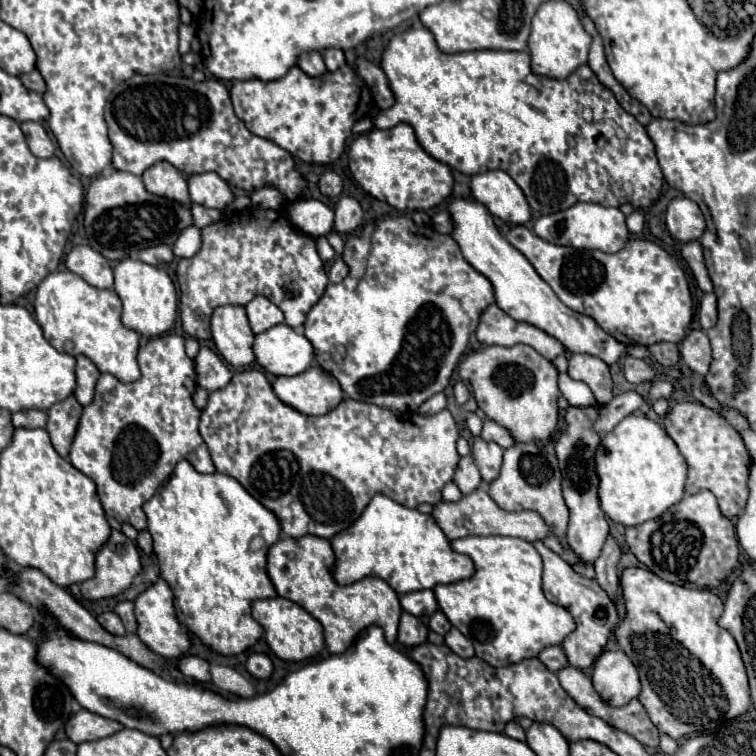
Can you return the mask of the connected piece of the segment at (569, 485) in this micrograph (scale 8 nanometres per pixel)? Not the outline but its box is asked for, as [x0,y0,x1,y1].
[556,406,608,564]

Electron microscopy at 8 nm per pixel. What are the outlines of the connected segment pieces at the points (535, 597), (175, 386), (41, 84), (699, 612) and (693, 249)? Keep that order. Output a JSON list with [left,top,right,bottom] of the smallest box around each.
[[434,536,576,666],[70,334,216,532],[20,70,46,94],[614,566,750,740],[680,242,712,292]]

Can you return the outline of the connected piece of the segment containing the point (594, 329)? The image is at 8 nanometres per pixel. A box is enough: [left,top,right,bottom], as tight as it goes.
[448,200,626,366]

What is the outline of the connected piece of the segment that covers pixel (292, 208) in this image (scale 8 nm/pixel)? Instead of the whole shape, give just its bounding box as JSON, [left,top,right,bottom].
[288,198,334,238]

